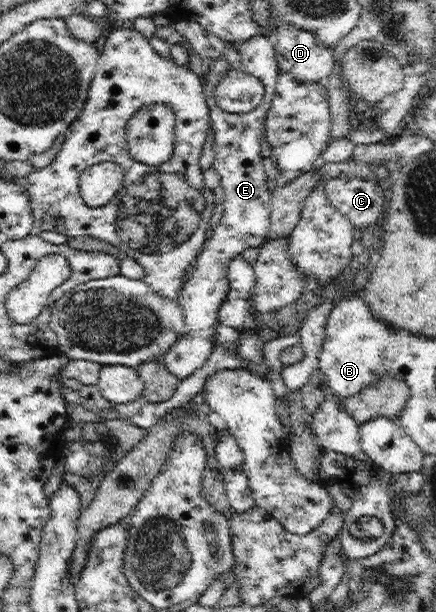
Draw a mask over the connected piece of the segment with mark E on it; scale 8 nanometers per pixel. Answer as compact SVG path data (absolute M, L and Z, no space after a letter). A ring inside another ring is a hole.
M257 34L243 44L232 44L232 46L240 56L243 70L263 81L265 94L261 104L249 112L225 112L217 106L214 86L220 74L228 69L228 61L224 56L217 57L209 63L210 72L202 77L202 91L208 104L210 129L214 134L212 167L221 178L225 201L220 223L212 229L211 237L197 257L195 269L183 284L178 296L178 303L185 315L186 333L171 346L171 350L163 359L169 373L180 380L192 376L197 369L200 369L214 350L215 325L219 322L218 308L229 290L228 264L235 257L241 256L241 252L246 248L261 247L270 225L272 185L262 163L261 138L265 133L265 120L273 97L276 95L276 82L280 73L275 58L274 40Z

